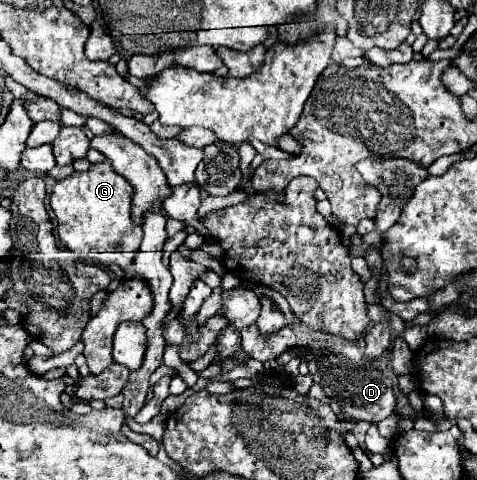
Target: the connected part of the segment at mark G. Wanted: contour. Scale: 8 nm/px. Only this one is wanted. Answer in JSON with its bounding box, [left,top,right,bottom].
[50,159,142,257]

